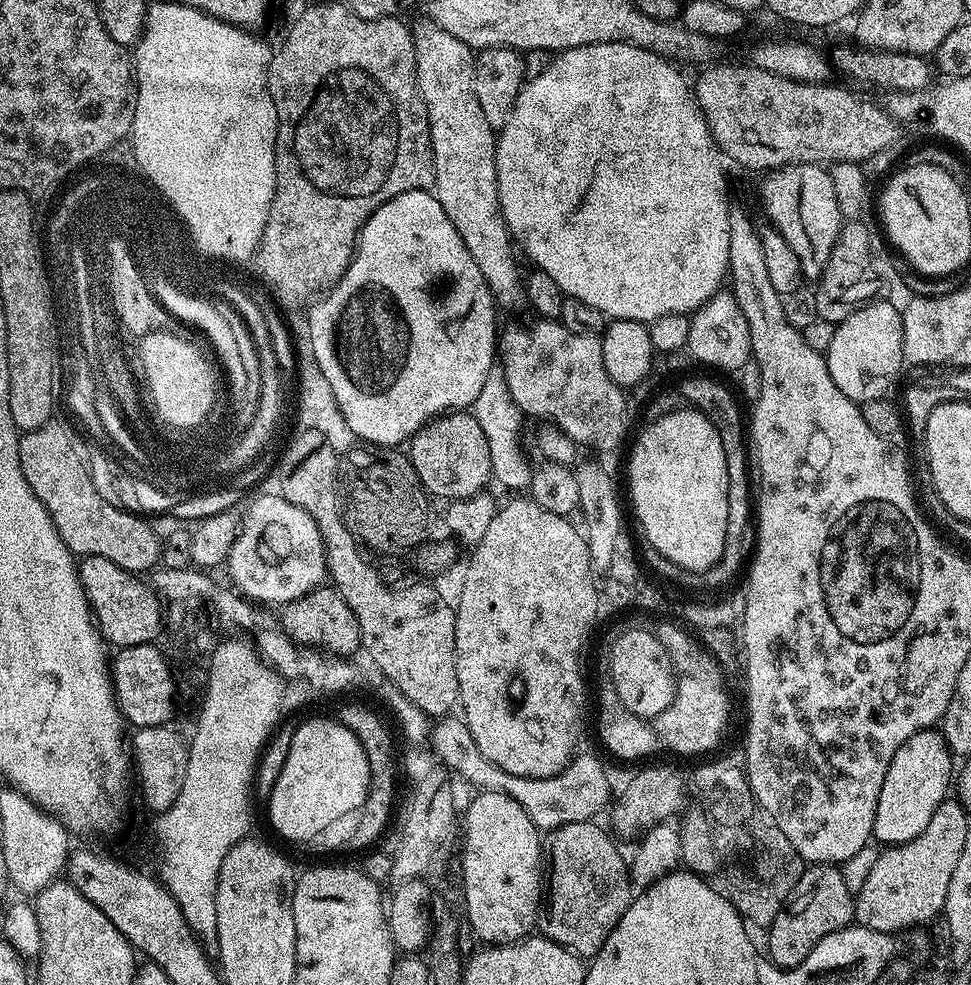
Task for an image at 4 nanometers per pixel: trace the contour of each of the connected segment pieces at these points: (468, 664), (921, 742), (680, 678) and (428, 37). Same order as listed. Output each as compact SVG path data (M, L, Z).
M524 498L524 500L512 500L509 504L501 503L497 507L494 514L494 522L490 522L489 528L486 529L486 534L482 534L482 542L478 542L471 549L472 557L468 560L468 569L464 572L464 581L460 584L460 601L455 601L454 607L456 609L456 669L458 670L458 690L460 691L460 699L458 701L459 707L464 707L462 712L462 719L465 726L470 730L470 734L473 735L474 742L477 743L478 750L485 755L494 766L501 767L502 770L508 774L520 775L522 778L550 778L552 775L558 775L564 771L569 761L572 760L574 753L577 751L576 739L580 736L580 727L584 724L584 710L586 710L586 704L581 699L581 686L580 679L577 679L576 672L576 653L577 647L581 644L581 637L585 636L585 629L589 626L589 621L592 618L593 613L593 590L590 583L591 578L588 577L588 573L591 568L591 556L588 549L588 541L585 533L572 525L573 521L566 516L559 516L558 514L550 514L550 510L542 510L542 506L538 506L538 502L534 502L530 498Z
M936 730L914 734L914 738L906 738L898 746L898 754L894 754L890 770L886 770L886 782L882 782L882 794L878 794L878 810L874 814L872 834L877 841L881 840L881 845L905 844L926 830L934 810L949 795L948 783L954 780L952 760L954 754Z
M676 624L655 625L654 631L676 674L674 698L670 706L654 718L657 738L665 749L668 747L680 756L708 752L719 746L728 724L728 692L724 689L724 676L716 665L717 657L691 631L683 632Z
M432 28L425 36L417 35L416 45L416 88L424 100L428 111L428 129L432 139L432 161L436 186L436 201L446 210L446 218L454 222L454 230L458 230L462 242L466 242L466 250L470 250L478 270L482 270L482 278L486 278L486 286L492 292L492 299L501 309L512 308L524 300L522 272L516 269L516 260L512 257L514 241L508 235L508 227L500 209L498 198L498 174L496 173L496 138L497 129L486 122L486 113L478 103L478 94L474 94L474 78L478 63L477 53L466 42L458 42L454 34L446 34L446 30Z

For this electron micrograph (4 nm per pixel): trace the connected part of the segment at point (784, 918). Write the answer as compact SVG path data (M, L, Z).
M813 864L805 867L799 882L788 896L787 904L766 928L766 955L782 969L797 968L808 957L810 950L814 950L814 946L818 946L818 942L826 938L826 934L834 934L849 927L855 914L854 895L847 888L845 873L837 865Z

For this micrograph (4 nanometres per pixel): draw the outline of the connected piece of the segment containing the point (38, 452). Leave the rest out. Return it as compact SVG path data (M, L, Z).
M53 418L41 428L33 432L25 432L20 438L20 469L38 502L50 514L52 524L58 530L62 542L77 557L97 556L110 558L114 566L133 574L144 574L157 567L161 559L161 537L152 533L152 528L147 519L141 518L135 511L124 512L102 498L94 481L90 478L90 470L86 459L86 448L80 445L76 432L68 424L63 424L59 418Z

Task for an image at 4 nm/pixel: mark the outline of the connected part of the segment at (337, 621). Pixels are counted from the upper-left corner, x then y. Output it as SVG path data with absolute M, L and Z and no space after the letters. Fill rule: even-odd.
M331 586L316 587L312 592L283 605L279 612L279 627L298 644L306 644L341 658L352 658L356 651L361 651L358 618L354 618L354 610L346 606L346 602Z

